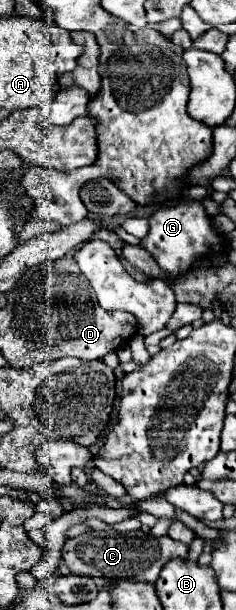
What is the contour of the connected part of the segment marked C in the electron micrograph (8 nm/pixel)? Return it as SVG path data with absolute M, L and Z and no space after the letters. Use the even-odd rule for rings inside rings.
M109 530L105 534L81 534L71 538L63 546L63 562L73 574L89 576L89 578L105 578L105 580L139 580L153 584L161 572L161 568L175 556L187 558L189 548L181 542L171 540L169 536L151 536L143 530L137 532L115 532Z

